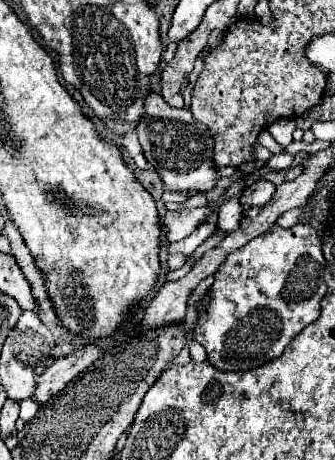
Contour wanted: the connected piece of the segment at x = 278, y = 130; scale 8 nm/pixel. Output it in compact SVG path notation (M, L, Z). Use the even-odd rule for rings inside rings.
M280 119L280 121L274 121L274 125L270 125L268 131L282 147L288 147L292 143L294 127L296 127L294 119Z

